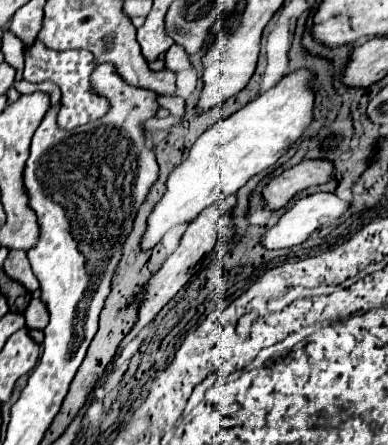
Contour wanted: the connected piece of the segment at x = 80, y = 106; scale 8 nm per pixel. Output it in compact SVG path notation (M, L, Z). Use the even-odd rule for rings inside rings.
M33 43L33 47L27 51L25 55L25 71L23 77L27 81L53 81L61 87L61 101L63 107L59 111L57 123L61 129L75 129L79 125L85 125L93 119L99 119L101 115L105 115L105 111L109 111L109 103L105 103L103 97L93 95L91 87L89 87L89 77L93 73L93 55L89 55L89 51L49 51L45 47L41 47L41 43Z

